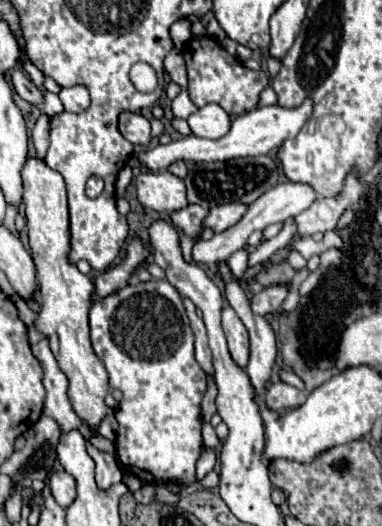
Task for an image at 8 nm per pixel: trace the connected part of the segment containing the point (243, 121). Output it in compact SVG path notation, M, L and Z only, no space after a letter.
M306 98L304 104L298 106L296 110L284 110L282 106L256 108L256 110L250 110L248 114L238 116L230 126L230 132L218 140L206 140L206 138L198 138L198 136L190 134L180 140L172 140L170 144L158 144L150 150L134 152L132 156L142 164L142 168L152 170L152 172L168 170L168 166L178 160L224 162L224 160L246 158L246 156L262 156L262 154L270 154L272 150L276 150L276 146L280 146L282 140L294 138L310 116L312 116L312 100L310 98Z

